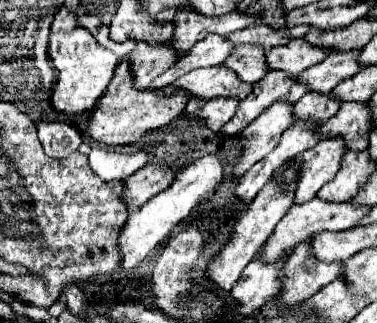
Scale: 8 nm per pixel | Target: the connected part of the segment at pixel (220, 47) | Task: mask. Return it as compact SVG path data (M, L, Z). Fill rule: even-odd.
M212 33L212 37L204 37L204 41L198 41L196 45L192 45L192 49L174 67L162 73L150 85L150 89L162 89L192 69L222 65L228 59L228 53L232 53L232 47L234 45L226 41L226 37L216 37L216 33Z

